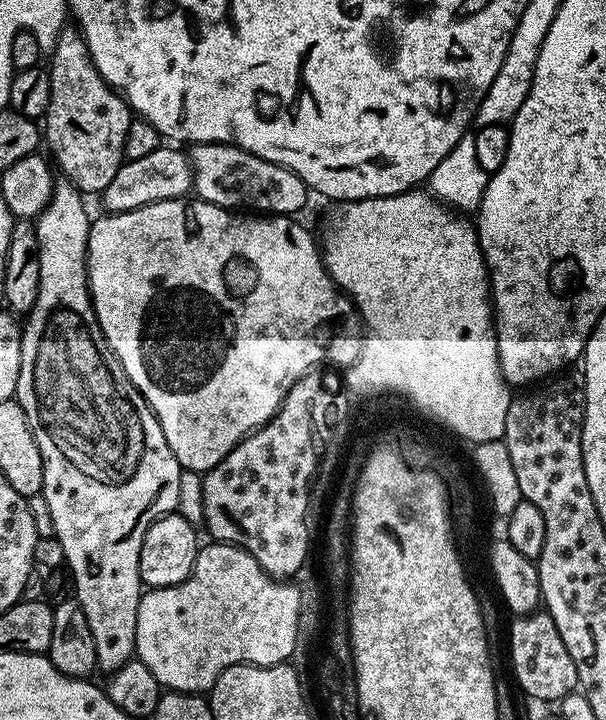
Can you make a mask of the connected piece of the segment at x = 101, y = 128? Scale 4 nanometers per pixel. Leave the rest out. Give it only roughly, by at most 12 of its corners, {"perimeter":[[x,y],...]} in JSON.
{"perimeter":[[65,26],[42,136],[81,193],[103,194],[134,113]]}

